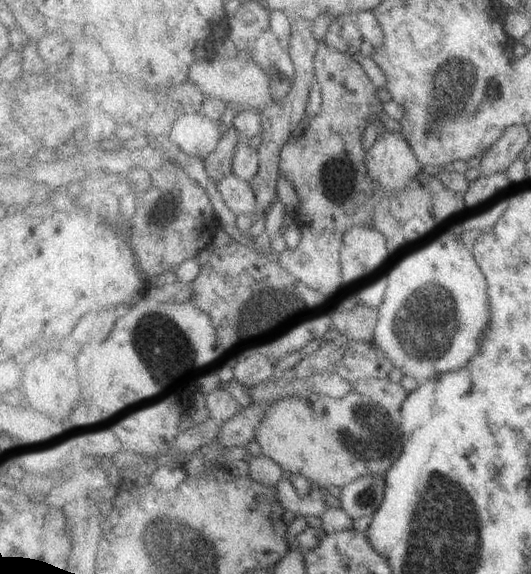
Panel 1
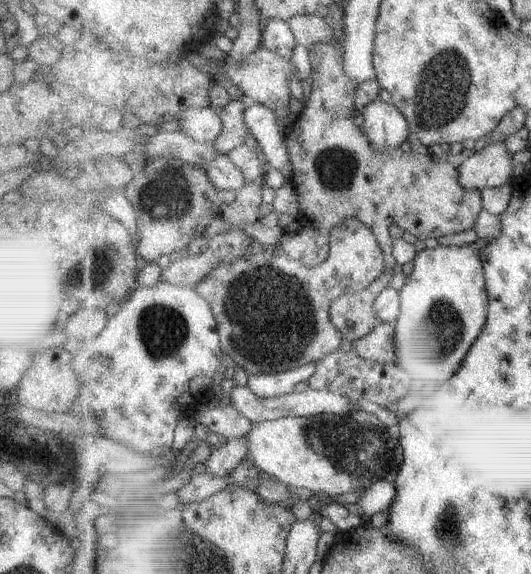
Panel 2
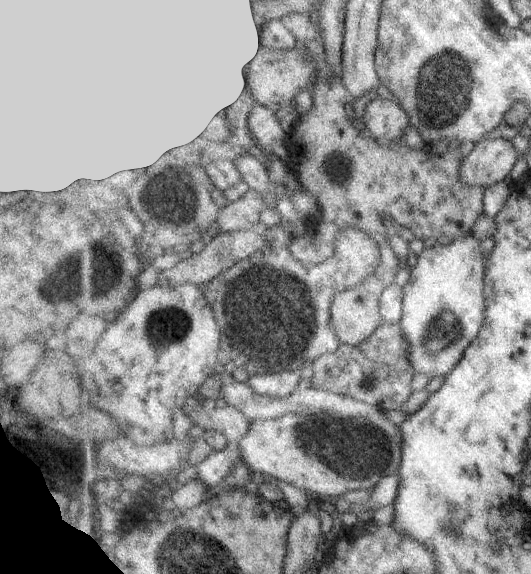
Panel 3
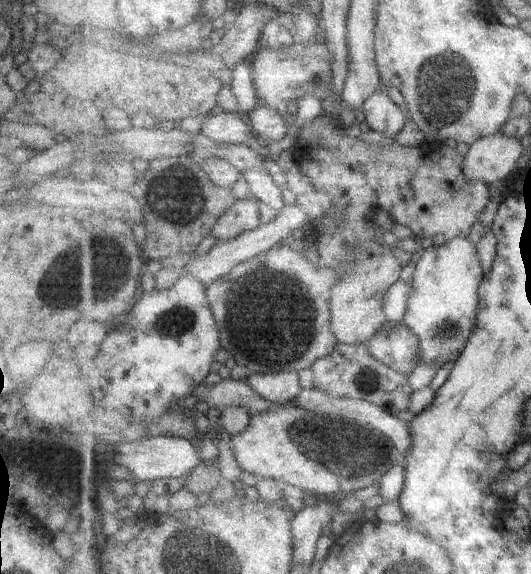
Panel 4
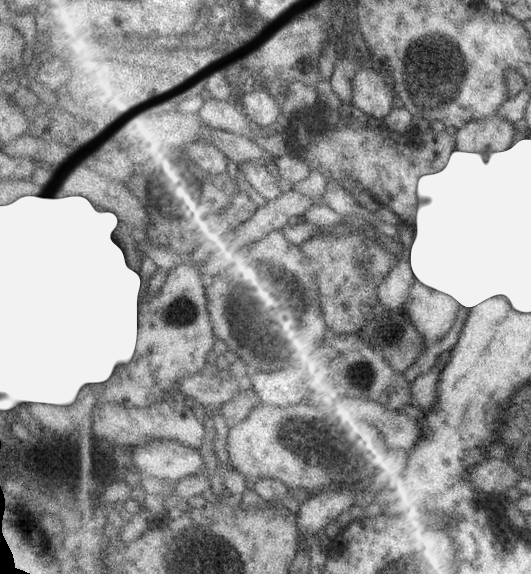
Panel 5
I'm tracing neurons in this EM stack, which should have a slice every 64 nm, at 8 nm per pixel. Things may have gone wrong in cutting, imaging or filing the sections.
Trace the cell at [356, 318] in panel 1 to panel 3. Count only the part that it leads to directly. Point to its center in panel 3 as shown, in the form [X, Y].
[388, 345]

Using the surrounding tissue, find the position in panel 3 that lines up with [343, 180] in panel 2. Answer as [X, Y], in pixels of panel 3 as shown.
[343, 180]

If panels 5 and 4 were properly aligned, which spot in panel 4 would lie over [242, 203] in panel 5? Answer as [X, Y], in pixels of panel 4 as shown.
[250, 214]

